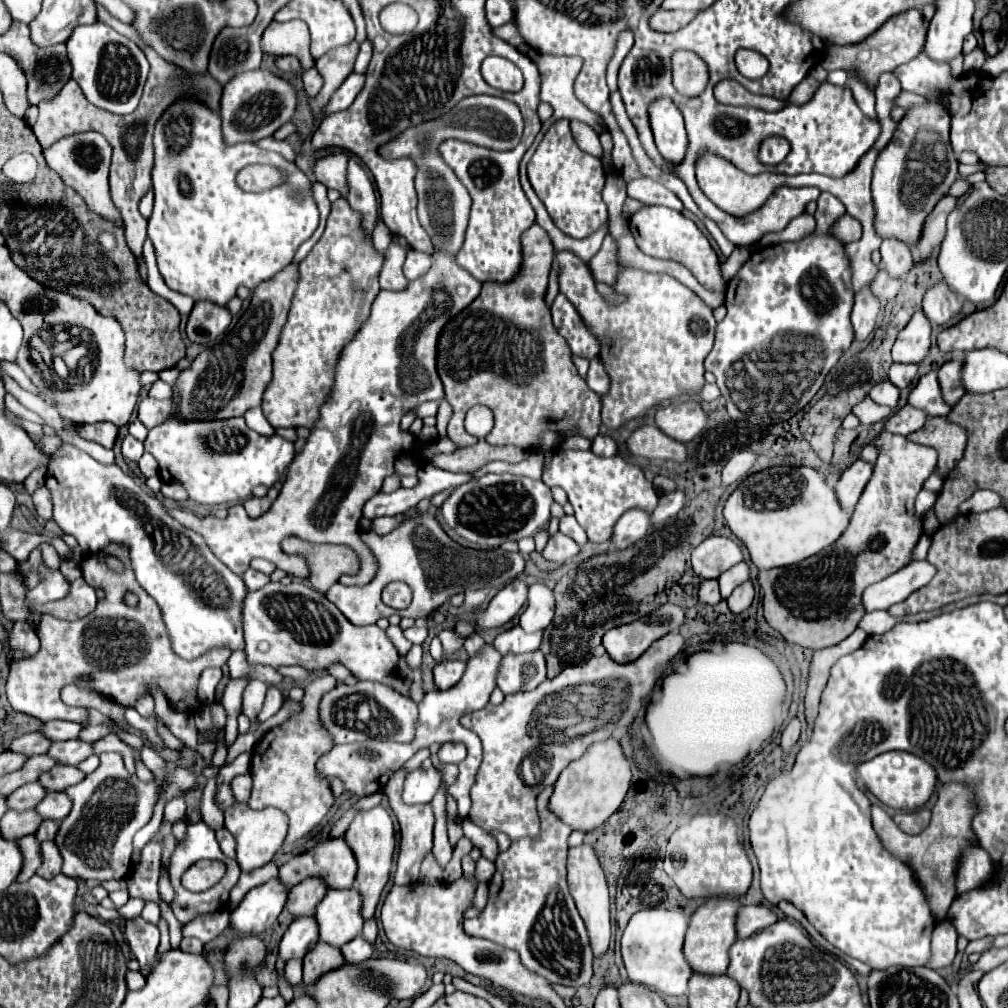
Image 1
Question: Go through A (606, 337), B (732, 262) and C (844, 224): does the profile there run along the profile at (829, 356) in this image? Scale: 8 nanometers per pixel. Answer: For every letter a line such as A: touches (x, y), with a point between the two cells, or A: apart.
A: touches (714, 340)
B: touches (741, 264)
C: touches (833, 232)

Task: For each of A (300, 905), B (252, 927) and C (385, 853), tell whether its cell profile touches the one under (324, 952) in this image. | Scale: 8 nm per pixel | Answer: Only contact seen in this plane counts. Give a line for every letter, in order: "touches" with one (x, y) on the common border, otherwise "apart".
A: apart
B: apart
C: apart

